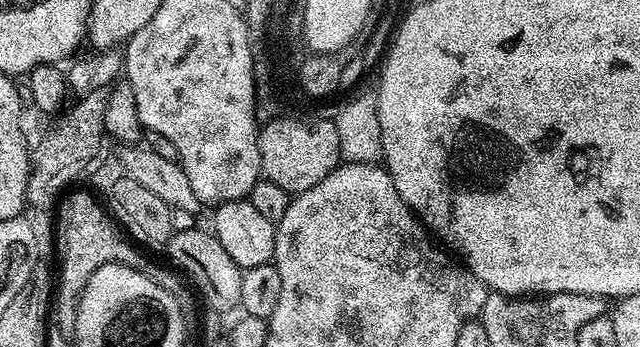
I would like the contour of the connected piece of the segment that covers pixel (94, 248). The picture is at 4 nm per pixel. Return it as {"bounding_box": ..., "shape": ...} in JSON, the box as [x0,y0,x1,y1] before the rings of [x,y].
{"bounding_box":[53,188,192,316],"shape":[[[80,188],[71,189],[56,206],[53,239],[60,247],[60,254],[62,250],[62,271],[56,274],[56,309],[66,316],[78,312],[78,301],[88,280],[92,280],[92,272],[113,262],[123,262],[136,272],[146,274],[152,284],[160,284],[160,288],[164,288],[164,292],[168,292],[168,296],[172,296],[179,306],[182,298],[187,298],[192,293],[191,287],[173,269],[165,270],[152,259],[138,254],[142,253],[139,247],[123,233],[109,209],[103,203],[101,206],[88,191],[78,189]]]}

